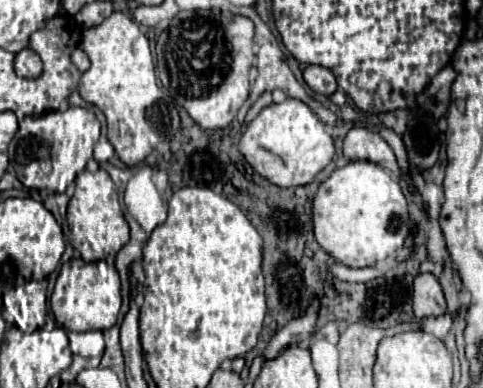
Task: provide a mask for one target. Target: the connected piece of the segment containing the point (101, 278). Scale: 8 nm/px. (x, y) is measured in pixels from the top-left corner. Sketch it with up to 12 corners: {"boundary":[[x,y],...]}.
{"boundary":[[105,260],[64,263],[50,297],[66,331],[110,329],[122,294]]}

